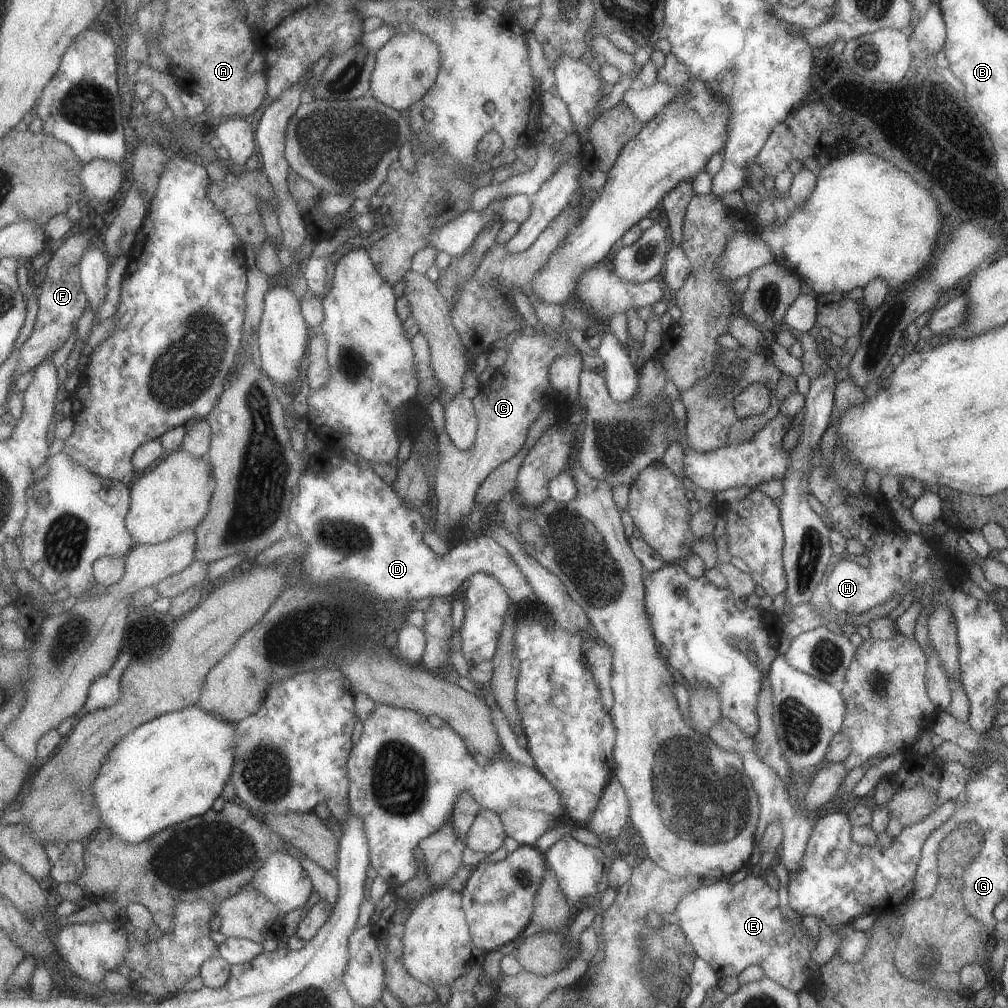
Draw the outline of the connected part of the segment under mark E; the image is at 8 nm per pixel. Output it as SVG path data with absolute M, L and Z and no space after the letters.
M748 875L737 883L722 880L711 886L697 888L681 898L674 915L685 940L691 944L693 954L703 959L714 973L719 974L718 980L729 976L736 978L748 966L758 965L767 979L796 994L819 979L820 966L814 957L816 942L807 936L799 922L790 924L783 918L776 889L769 887L763 877Z

